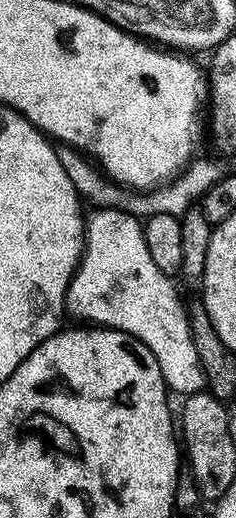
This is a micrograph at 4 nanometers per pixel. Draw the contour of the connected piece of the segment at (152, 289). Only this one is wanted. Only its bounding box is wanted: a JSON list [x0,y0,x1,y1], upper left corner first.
[66,208,204,394]

